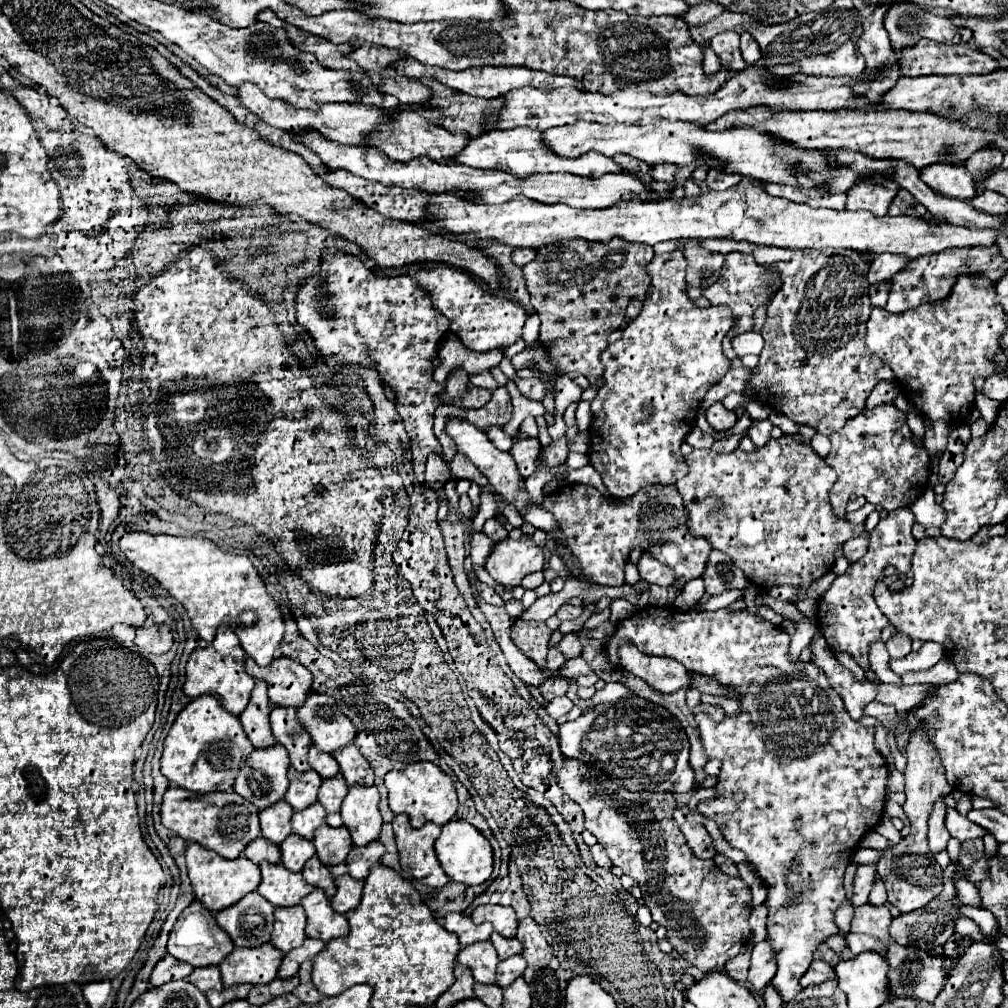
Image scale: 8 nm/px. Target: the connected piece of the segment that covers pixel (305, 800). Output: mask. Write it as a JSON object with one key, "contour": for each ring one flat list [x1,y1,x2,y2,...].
{"contour":[[290,768,288,780,290,780,290,788,288,788,284,800,294,810,304,810,306,806,316,802,316,792,322,784,322,778,320,778,320,774,316,774,316,770,296,772,294,768]]}

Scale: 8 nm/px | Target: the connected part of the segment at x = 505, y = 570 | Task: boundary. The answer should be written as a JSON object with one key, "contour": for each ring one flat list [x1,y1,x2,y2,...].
{"contour":[[506,538,498,542,486,560,486,572,496,580,516,586,526,574,542,570,544,554,532,542]]}

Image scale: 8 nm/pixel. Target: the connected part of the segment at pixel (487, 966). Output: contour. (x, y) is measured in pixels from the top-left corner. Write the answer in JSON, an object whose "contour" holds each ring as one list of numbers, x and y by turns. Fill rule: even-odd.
{"contour":[[490,940,476,942,472,946,462,948,456,960,472,970,472,976,476,982,480,982,480,984,496,982,496,966,498,966,500,958]]}

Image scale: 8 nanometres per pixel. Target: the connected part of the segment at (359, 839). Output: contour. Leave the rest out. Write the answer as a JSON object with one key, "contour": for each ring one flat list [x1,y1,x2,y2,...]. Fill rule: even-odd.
{"contour":[[350,786,342,802,342,822,348,826,356,846,378,838,382,816,378,812,380,794,376,786]]}

